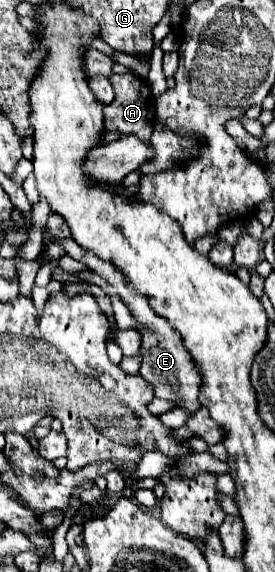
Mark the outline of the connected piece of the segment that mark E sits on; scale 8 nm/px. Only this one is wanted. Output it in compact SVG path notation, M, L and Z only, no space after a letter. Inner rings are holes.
M67 239L67 241L59 241L63 245L63 249L77 261L85 263L91 271L99 273L103 279L107 279L115 291L119 293L121 301L131 309L133 317L137 323L143 323L145 325L145 333L143 333L143 343L141 343L141 353L143 353L143 365L141 365L141 375L153 385L155 389L155 395L161 397L161 399L171 399L171 401L179 401L183 409L187 411L197 411L201 407L201 401L199 401L199 391L201 391L201 385L203 385L203 379L201 379L201 373L195 365L195 361L191 359L189 351L183 347L183 339L179 333L175 333L175 329L163 319L163 317L157 317L153 313L153 309L149 307L147 303L147 297L131 291L127 287L127 281L123 277L121 271L115 269L115 265L99 259L95 253L91 251L85 251L83 247L79 247L73 239Z

